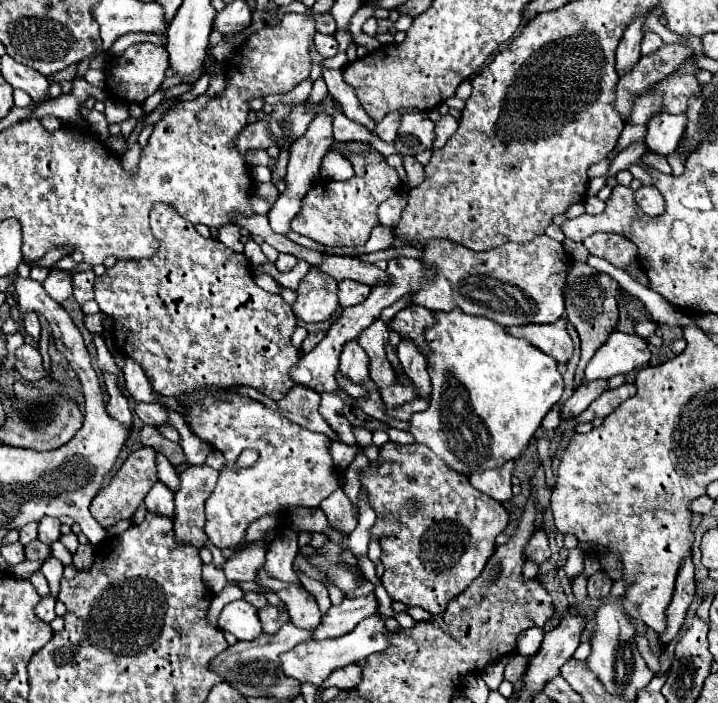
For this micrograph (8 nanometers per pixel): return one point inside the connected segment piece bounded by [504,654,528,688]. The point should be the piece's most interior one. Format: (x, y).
(515, 669)

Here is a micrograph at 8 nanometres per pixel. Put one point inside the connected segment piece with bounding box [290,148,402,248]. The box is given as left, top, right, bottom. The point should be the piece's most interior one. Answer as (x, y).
(335, 214)

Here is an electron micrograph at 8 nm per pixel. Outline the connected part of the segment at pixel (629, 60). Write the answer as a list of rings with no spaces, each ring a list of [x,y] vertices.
[[[640,14],[634,18],[634,22],[628,26],[624,38],[620,40],[620,46],[616,50],[616,72],[622,78],[626,72],[632,70],[632,66],[640,58],[640,40],[642,40],[642,22],[648,14]]]

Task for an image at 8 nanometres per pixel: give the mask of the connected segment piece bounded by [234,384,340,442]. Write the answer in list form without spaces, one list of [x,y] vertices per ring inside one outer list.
[[[236,386],[234,388],[236,392],[244,394],[244,396],[250,396],[252,400],[258,400],[262,404],[266,404],[268,408],[276,410],[278,414],[282,414],[284,418],[288,418],[290,422],[302,426],[302,428],[308,428],[312,432],[320,432],[320,434],[326,434],[332,442],[338,442],[340,438],[336,438],[336,432],[330,430],[328,424],[324,424],[320,412],[318,412],[318,404],[320,404],[320,394],[312,388],[304,388],[304,386],[292,386],[290,392],[280,400],[280,402],[274,402],[270,398],[264,398],[258,390],[254,388],[246,388],[246,386]]]

